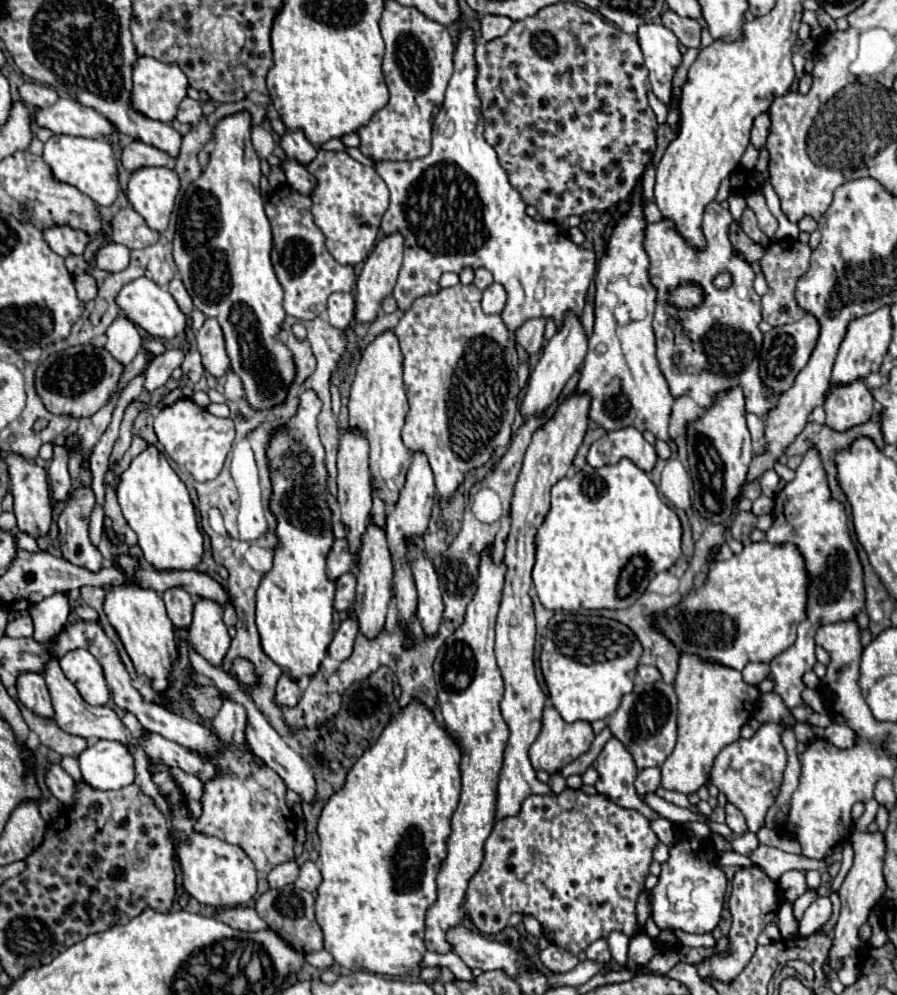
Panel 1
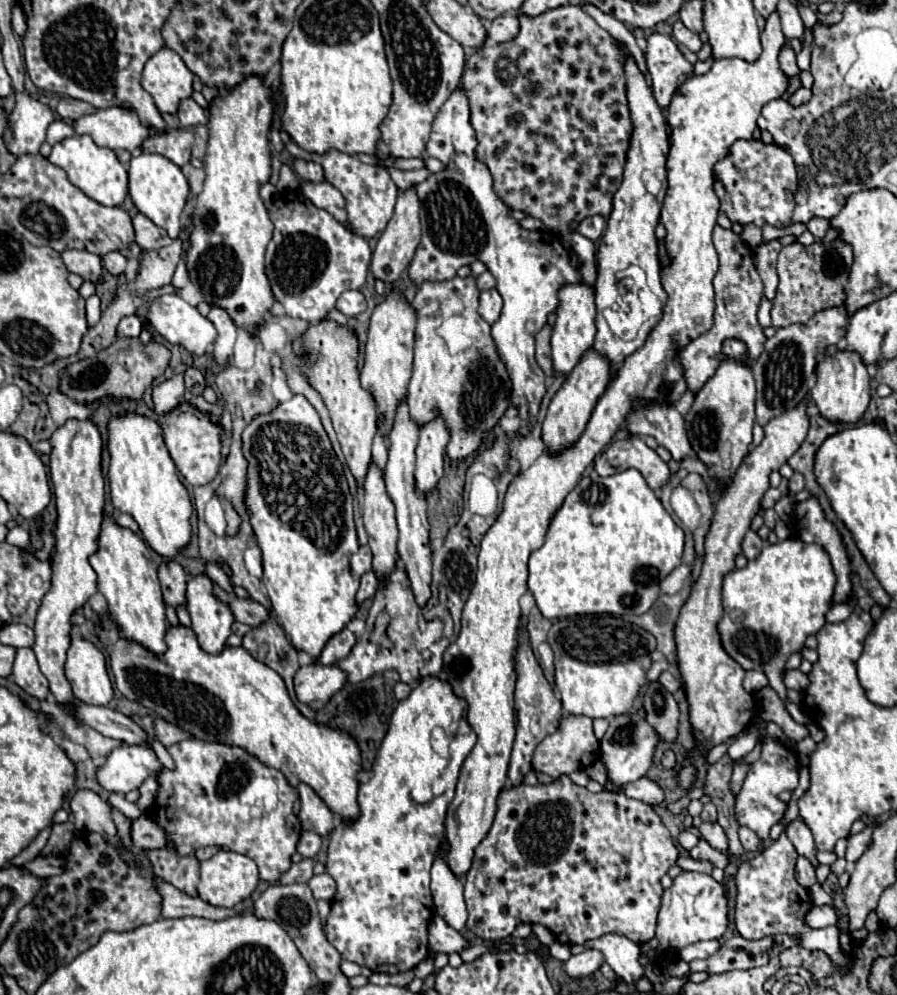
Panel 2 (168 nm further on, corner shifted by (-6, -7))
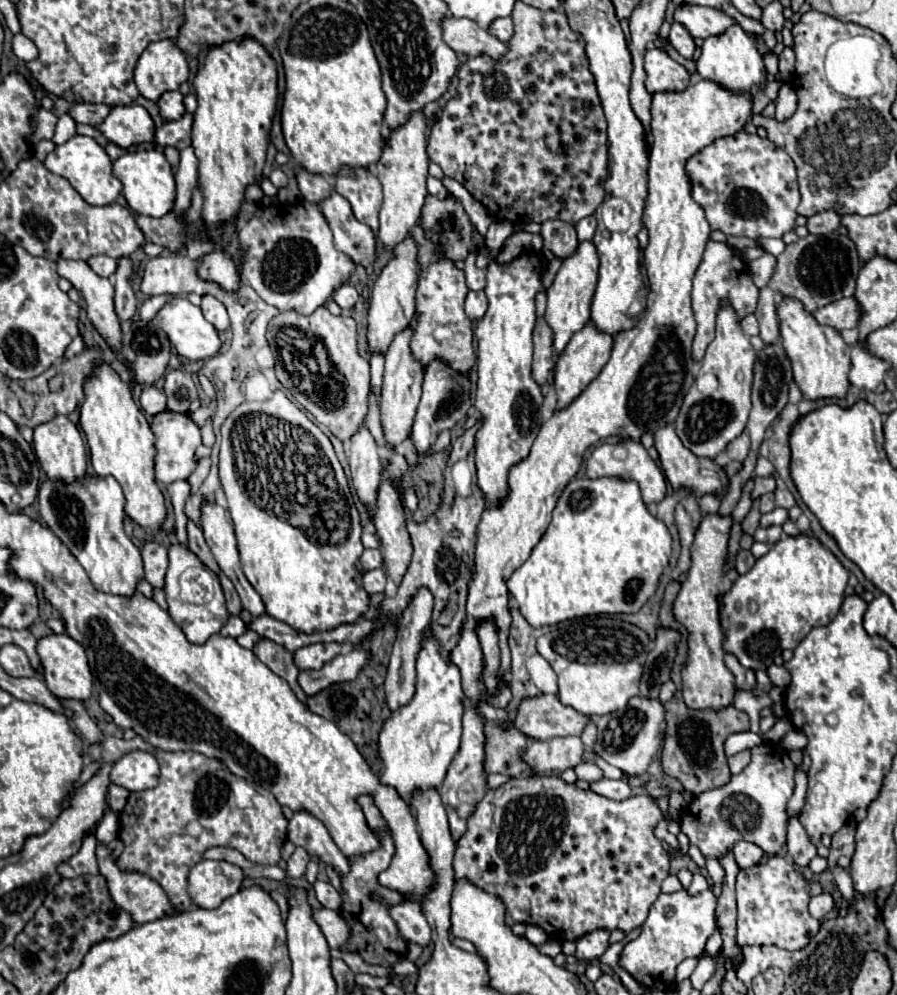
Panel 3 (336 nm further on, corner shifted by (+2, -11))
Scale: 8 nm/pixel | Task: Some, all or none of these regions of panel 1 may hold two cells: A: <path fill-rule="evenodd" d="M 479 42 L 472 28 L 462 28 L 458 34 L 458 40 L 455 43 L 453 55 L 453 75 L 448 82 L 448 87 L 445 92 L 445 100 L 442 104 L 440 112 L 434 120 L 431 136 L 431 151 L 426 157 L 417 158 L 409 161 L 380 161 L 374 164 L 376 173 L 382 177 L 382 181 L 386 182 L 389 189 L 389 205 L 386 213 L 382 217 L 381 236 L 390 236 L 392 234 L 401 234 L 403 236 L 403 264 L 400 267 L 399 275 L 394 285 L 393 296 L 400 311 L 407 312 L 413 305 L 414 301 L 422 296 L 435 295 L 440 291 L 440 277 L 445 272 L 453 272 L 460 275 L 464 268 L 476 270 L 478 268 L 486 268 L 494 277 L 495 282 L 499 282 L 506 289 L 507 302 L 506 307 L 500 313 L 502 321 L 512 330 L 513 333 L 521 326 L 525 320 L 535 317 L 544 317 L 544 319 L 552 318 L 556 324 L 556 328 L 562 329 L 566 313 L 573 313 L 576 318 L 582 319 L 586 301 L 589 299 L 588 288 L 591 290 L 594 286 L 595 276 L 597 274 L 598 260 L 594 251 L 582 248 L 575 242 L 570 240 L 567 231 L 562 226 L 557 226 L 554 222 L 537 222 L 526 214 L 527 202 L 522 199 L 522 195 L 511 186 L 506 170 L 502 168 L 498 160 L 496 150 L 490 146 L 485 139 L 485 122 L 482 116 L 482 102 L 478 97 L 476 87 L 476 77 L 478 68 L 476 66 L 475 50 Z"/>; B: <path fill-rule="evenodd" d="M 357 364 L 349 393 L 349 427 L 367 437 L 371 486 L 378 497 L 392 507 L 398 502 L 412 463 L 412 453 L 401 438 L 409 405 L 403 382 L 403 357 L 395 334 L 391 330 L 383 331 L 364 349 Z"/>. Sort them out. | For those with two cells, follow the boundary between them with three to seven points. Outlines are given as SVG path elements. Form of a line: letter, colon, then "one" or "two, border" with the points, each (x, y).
A: one
B: one

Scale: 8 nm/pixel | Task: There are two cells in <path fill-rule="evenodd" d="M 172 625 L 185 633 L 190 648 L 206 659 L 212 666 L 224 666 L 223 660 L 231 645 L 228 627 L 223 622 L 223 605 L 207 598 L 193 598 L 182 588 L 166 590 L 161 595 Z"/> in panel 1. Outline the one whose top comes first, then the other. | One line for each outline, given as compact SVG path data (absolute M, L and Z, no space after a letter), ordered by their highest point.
M182 588L166 590L161 597L172 625L181 633L186 633L192 625L195 598Z
M196 598L192 625L185 633L190 648L206 659L210 665L224 666L223 660L231 645L231 636L228 633L228 627L223 622L223 605L207 598Z

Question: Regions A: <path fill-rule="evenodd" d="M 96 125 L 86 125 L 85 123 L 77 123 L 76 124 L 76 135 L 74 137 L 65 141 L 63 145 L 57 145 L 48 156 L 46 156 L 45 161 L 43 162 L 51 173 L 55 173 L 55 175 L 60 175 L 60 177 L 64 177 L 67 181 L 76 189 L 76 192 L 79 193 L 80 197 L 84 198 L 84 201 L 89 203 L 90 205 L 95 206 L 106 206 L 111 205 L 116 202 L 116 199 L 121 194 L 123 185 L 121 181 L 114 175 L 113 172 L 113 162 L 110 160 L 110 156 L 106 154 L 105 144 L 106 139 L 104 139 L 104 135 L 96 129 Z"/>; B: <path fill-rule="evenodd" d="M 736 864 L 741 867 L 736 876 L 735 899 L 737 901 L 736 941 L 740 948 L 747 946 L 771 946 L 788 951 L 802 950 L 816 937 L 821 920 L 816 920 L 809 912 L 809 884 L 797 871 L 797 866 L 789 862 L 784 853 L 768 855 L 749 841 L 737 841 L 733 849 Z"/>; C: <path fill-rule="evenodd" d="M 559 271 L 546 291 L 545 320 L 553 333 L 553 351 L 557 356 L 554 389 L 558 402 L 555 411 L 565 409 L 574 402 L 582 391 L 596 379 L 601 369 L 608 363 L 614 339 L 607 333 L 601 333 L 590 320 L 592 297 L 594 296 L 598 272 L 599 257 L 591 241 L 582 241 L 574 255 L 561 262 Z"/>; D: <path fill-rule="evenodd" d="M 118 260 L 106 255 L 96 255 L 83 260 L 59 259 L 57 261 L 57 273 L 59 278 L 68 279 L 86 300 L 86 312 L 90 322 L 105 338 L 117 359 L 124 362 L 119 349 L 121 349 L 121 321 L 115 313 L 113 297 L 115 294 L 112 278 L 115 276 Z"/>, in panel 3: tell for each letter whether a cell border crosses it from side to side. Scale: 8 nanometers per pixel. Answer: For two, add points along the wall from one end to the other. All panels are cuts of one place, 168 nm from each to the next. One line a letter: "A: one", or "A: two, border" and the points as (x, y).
A: two, border (76, 134), (91, 136), (103, 146)
B: two, border (765, 854), (751, 866), (741, 869)
C: two, border (589, 319), (569, 339), (563, 351), (557, 356)
D: two, border (87, 261), (87, 264), (100, 276), (111, 279)

